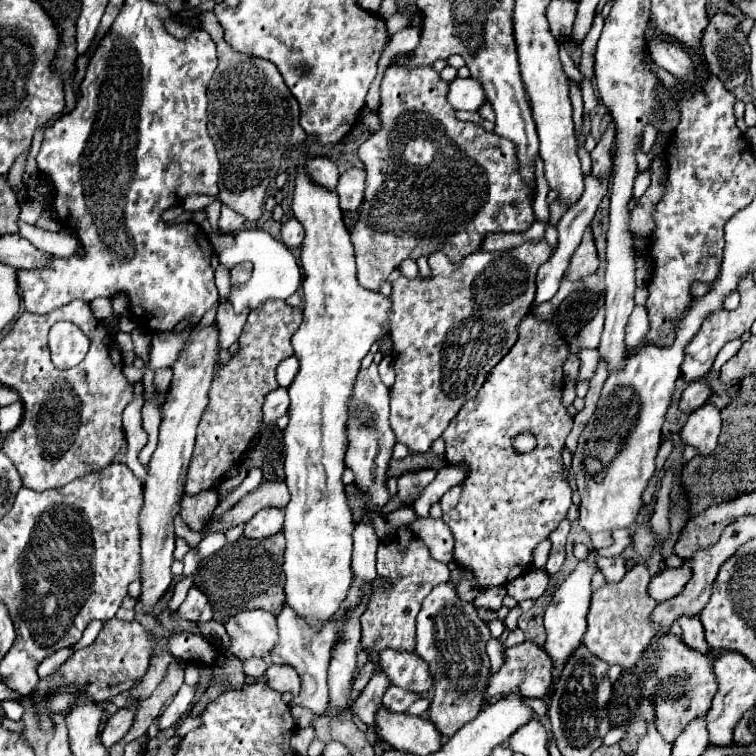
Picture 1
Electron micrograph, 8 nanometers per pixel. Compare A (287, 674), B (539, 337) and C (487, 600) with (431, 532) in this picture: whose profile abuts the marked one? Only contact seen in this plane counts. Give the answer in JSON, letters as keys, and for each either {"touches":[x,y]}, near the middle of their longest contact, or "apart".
{"A":"apart","B":{"touches":[451,535]},"C":"apart"}

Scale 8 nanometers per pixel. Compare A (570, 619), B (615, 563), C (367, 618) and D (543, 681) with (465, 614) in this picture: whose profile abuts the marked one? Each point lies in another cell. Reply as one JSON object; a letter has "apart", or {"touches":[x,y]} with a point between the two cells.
{"A":"apart","B":"apart","C":{"touches":[420,609]},"D":{"touches":[486,690]}}

